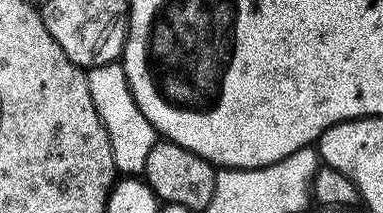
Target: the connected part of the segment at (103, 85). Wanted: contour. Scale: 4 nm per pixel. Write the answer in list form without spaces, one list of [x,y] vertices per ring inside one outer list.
[[[118,62],[101,66],[87,73],[88,88],[92,88],[92,100],[96,104],[96,112],[100,112],[100,120],[104,120],[104,128],[108,128],[108,136],[112,140],[112,156],[116,156],[116,168],[119,175],[145,175],[148,156],[152,156],[152,148],[160,141],[156,127],[140,112],[140,104],[136,104],[136,96],[132,96],[132,88],[128,84],[126,69]]]

